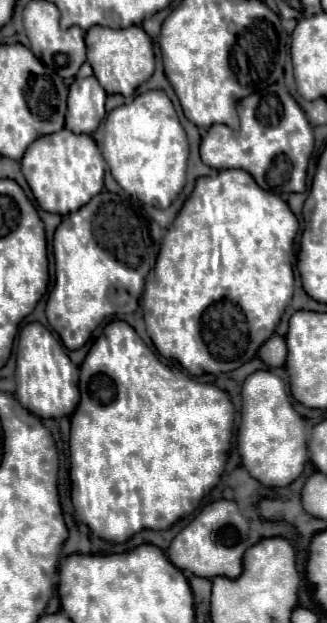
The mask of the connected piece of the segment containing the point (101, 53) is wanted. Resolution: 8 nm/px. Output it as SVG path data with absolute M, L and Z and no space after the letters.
M137 25L127 29L109 29L109 27L91 27L85 35L87 43L87 61L93 67L97 81L107 93L119 93L131 97L135 89L147 81L155 71L155 55L151 37Z

